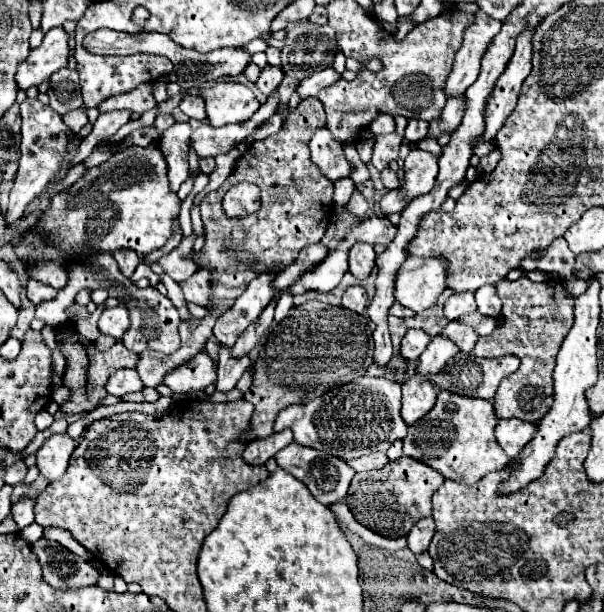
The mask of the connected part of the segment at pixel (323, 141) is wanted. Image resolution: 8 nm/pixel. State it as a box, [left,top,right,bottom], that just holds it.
[310,127,352,181]

